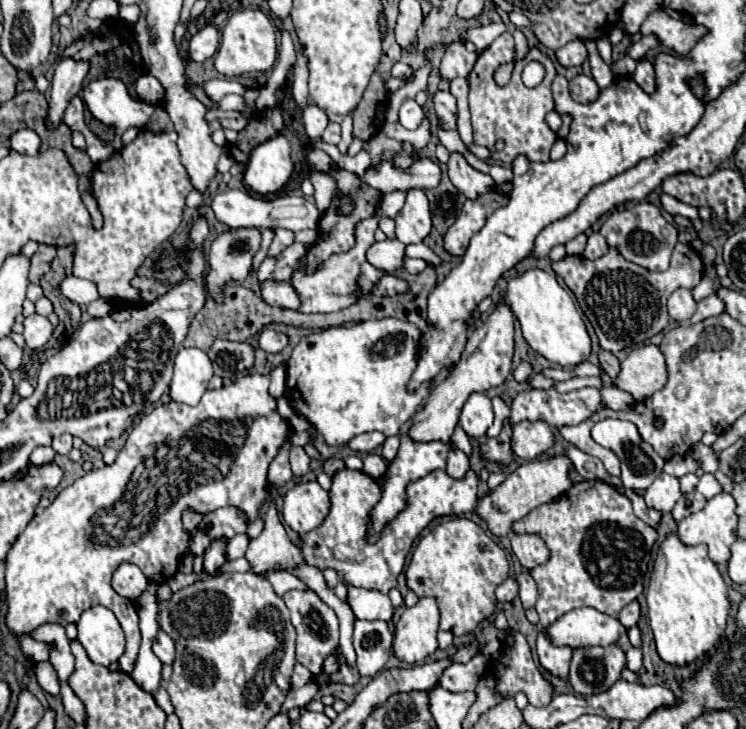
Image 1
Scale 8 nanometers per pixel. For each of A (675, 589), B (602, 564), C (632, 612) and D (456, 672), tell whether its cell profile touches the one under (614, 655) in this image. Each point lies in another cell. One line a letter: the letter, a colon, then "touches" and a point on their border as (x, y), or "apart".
A: apart
B: apart
C: apart
D: apart

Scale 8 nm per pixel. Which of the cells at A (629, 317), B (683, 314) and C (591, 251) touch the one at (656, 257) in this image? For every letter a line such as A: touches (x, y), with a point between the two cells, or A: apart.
A: touches (643, 266)
B: apart
C: touches (604, 237)

